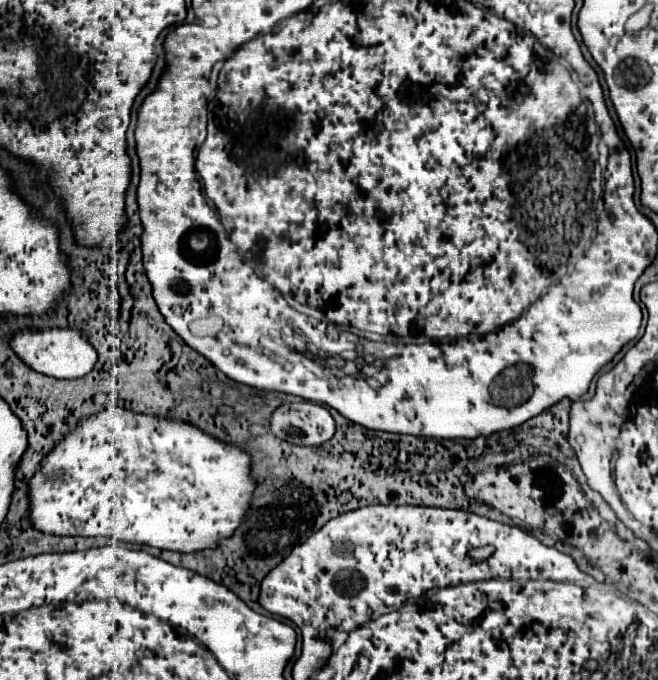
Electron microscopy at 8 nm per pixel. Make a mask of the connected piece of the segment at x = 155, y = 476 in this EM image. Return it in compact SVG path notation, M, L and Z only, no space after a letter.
M108 405L102 413L84 417L82 423L78 421L78 425L54 445L54 451L42 457L38 473L34 473L28 483L28 517L34 529L56 537L104 535L182 555L216 549L220 541L230 537L230 533L246 521L256 485L250 469L250 453L218 441L218 437L210 437L188 421Z

